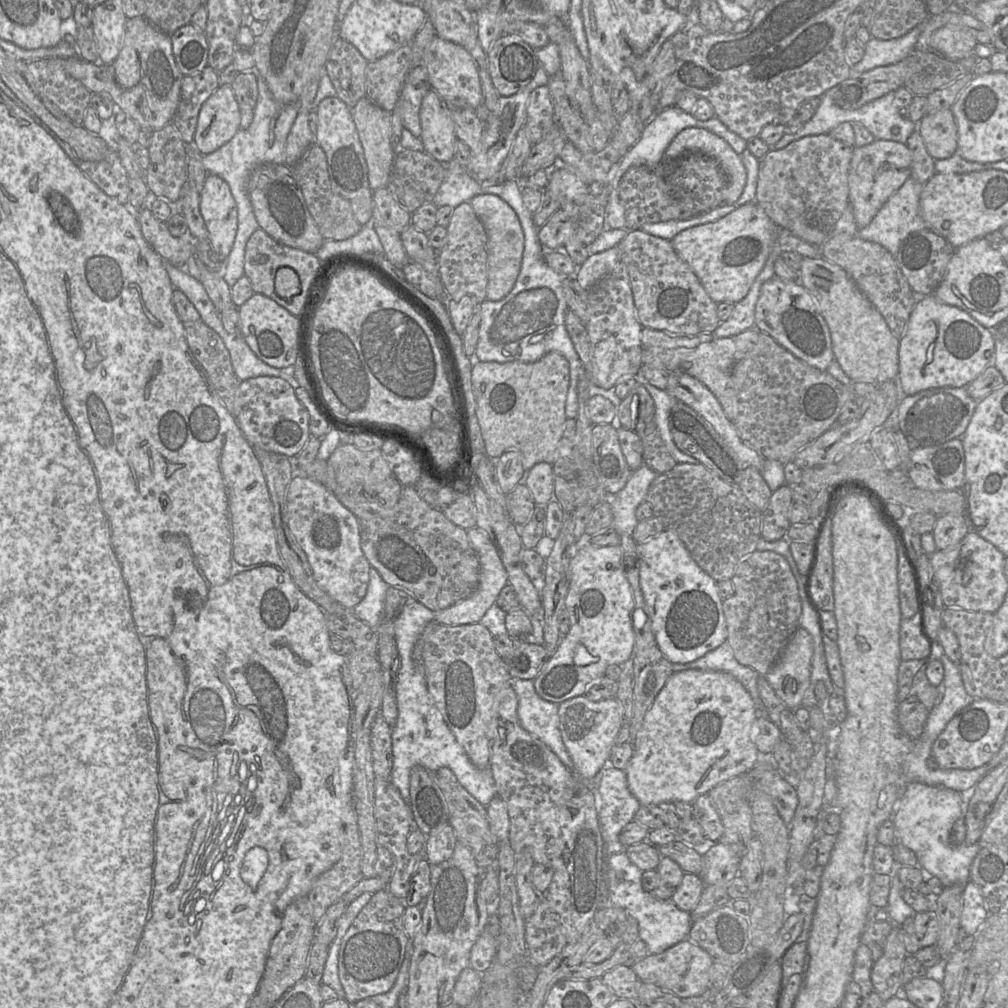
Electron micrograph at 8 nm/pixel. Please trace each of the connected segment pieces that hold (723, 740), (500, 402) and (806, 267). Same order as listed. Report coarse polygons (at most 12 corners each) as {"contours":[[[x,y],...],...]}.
{"contours":[[[672,673],[625,769],[641,805],[749,771],[757,706],[731,674]],[[567,359],[475,361],[487,456],[553,464]],[[839,265],[802,285],[851,381],[897,381],[899,338]]]}

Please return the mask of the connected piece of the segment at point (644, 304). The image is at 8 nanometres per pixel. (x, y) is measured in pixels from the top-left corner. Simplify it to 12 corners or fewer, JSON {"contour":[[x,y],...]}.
{"contour":[[636,229],[618,248],[642,327],[697,336],[717,303],[671,241]]}

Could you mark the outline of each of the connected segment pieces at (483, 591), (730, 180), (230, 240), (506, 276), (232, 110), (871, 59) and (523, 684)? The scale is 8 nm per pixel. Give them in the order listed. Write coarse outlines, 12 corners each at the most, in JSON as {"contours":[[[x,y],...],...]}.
{"contours":[[[488,534],[467,535],[479,559],[479,583],[466,599],[434,612],[441,625],[479,623],[508,583]],[[698,127],[681,130],[664,159],[698,152],[725,175],[722,205],[734,204],[747,173],[721,137]],[[208,174],[200,212],[220,261],[232,249],[238,210],[227,182]],[[483,193],[470,204],[488,237],[486,298],[519,275],[524,233],[515,211]],[[231,85],[203,103],[193,142],[201,155],[240,129]],[[920,24],[891,40],[871,37],[853,73],[896,64],[914,52]],[[513,679],[521,726],[574,772],[559,730],[559,704],[533,680]]]}

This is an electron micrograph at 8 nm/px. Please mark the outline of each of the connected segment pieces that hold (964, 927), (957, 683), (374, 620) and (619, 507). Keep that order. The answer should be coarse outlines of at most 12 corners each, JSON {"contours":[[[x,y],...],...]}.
{"contours":[[[977,884],[964,886],[961,930],[976,935],[988,918]],[[938,649],[945,693],[915,742],[928,741],[927,765],[938,768],[932,745],[948,722],[974,700],[959,667]],[[371,566],[366,594],[352,609],[371,628],[379,623],[389,585]],[[642,464],[625,486],[608,493],[612,527],[632,536],[637,507],[658,474]]]}

